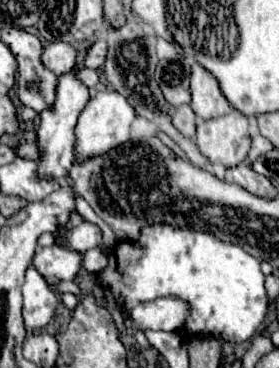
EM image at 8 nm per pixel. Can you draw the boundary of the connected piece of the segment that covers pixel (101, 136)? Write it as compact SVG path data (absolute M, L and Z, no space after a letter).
M99 91L95 97L91 97L75 125L75 163L85 163L91 157L105 155L121 143L129 141L129 125L133 119L135 111L123 95L115 91Z

